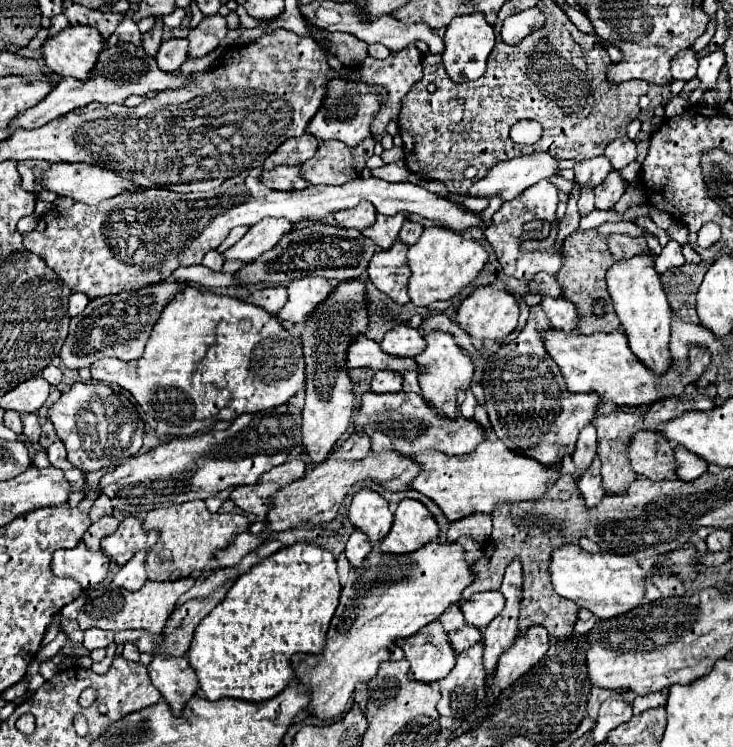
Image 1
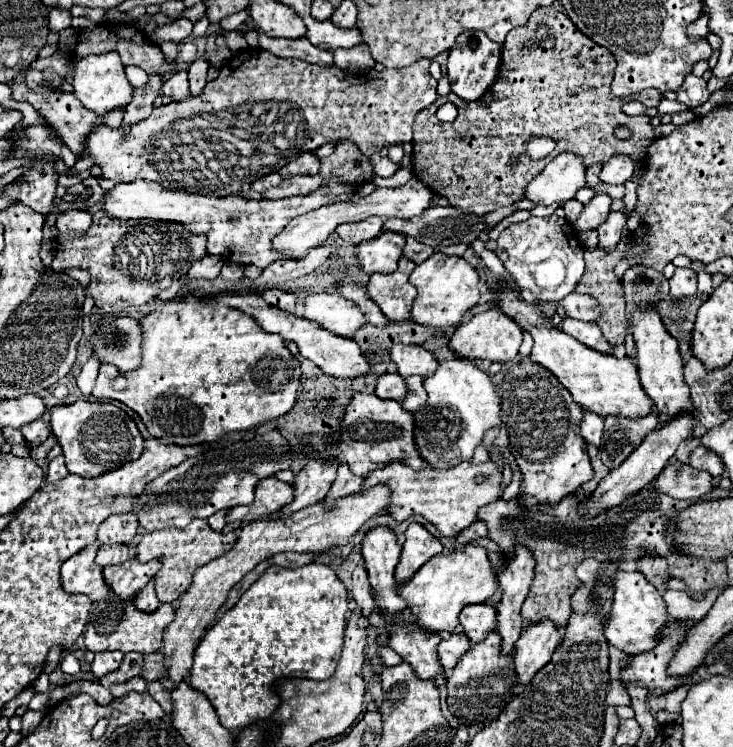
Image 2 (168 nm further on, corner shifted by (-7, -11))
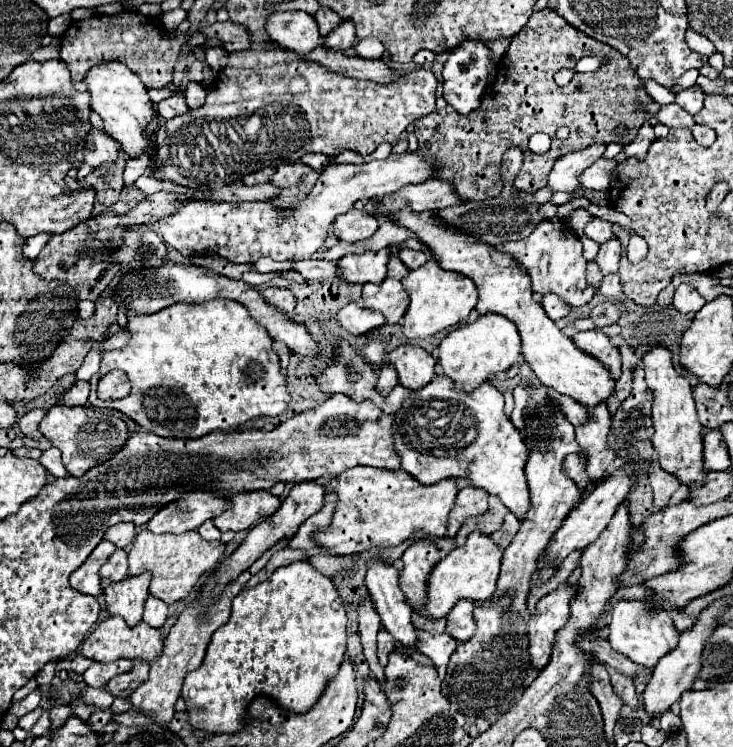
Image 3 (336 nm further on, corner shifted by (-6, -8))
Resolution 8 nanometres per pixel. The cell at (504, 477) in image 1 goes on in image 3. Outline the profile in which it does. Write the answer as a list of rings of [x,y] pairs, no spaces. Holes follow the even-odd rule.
[[[378,467],[348,469],[340,477],[330,477],[324,489],[334,491],[338,501],[330,525],[314,531],[312,537],[334,555],[356,555],[372,547],[396,547],[418,535],[442,537],[458,493],[456,479],[444,479],[426,487],[402,469],[388,471]]]

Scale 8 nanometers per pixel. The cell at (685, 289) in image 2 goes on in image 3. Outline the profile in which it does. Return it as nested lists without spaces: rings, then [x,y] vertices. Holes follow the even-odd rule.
[[[682,283],[682,285],[676,289],[676,293],[674,293],[674,303],[672,303],[672,307],[674,307],[676,311],[680,311],[680,313],[686,313],[686,317],[692,319],[692,317],[704,307],[704,303],[706,303],[706,299],[700,297],[700,293],[698,293],[692,285]]]

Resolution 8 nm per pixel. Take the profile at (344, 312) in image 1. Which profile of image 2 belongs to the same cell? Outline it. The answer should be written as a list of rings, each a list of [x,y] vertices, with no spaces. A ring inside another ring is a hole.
[[[313,456],[307,460],[305,468],[299,470],[299,474],[293,480],[295,488],[295,500],[279,510],[281,516],[289,516],[291,512],[297,512],[305,506],[311,506],[319,500],[323,500],[335,480],[337,472],[335,460],[321,460],[319,456]]]

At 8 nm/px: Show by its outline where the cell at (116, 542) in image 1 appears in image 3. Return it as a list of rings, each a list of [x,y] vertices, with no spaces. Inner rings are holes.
[[[150,573],[140,577],[126,577],[120,583],[104,585],[104,605],[110,615],[120,615],[128,627],[136,627],[142,621],[144,601],[148,599]]]

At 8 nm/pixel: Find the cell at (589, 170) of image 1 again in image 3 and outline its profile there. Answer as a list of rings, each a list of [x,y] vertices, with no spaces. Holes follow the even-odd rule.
[[[594,217],[588,225],[586,225],[586,237],[596,241],[598,245],[602,245],[604,241],[610,241],[612,239],[612,223],[604,221],[604,219],[598,219]]]

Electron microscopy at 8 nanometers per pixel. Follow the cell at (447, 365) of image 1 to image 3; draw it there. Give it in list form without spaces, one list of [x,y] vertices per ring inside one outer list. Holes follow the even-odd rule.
[[[434,377],[430,385],[402,401],[402,409],[394,415],[392,441],[400,455],[400,467],[422,485],[434,485],[448,477],[468,479],[470,487],[496,495],[518,521],[524,521],[530,509],[528,481],[524,477],[530,451],[504,415],[504,395],[492,383],[482,383],[480,389],[462,393],[454,389],[448,377]]]

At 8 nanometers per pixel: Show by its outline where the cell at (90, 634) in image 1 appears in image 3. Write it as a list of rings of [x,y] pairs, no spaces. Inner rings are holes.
[[[120,659],[120,661],[112,661],[112,663],[92,663],[88,667],[88,671],[84,673],[84,683],[90,685],[90,687],[102,687],[108,679],[116,677],[116,675],[122,675],[122,673],[128,673],[132,671],[132,661],[128,659]]]

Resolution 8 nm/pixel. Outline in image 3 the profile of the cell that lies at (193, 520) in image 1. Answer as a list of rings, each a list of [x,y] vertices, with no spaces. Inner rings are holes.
[[[142,529],[136,535],[136,539],[128,551],[128,561],[130,561],[128,575],[140,575],[140,573],[148,571],[152,575],[150,595],[172,605],[190,595],[190,591],[196,587],[198,579],[220,561],[222,553],[224,553],[222,541],[204,541],[196,531],[188,531],[188,533],[180,533],[180,535],[172,535],[172,533],[156,535],[148,529]]]

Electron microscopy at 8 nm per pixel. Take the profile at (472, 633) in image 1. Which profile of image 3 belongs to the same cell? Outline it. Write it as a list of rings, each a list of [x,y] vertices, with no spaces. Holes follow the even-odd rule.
[[[420,631],[420,637],[416,639],[416,649],[418,649],[420,653],[428,655],[436,667],[448,665],[450,655],[454,653],[456,645],[458,645],[458,643],[456,643],[450,635],[446,635],[446,633],[442,633],[442,635],[432,635],[432,633]]]

